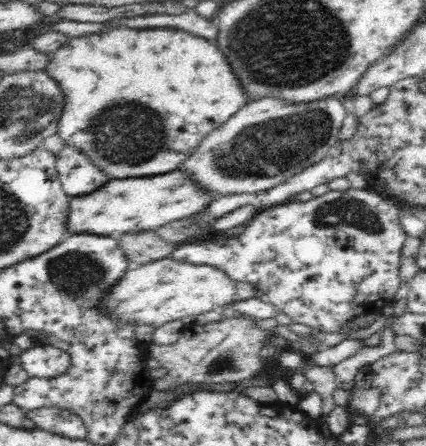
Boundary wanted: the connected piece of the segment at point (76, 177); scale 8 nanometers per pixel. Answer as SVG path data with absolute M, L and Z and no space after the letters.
M64 145L56 155L56 167L65 195L70 199L84 197L100 189L109 175L75 145Z

